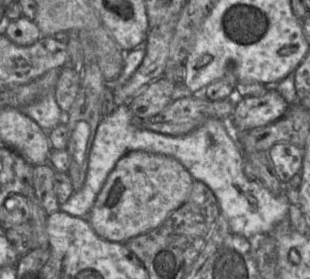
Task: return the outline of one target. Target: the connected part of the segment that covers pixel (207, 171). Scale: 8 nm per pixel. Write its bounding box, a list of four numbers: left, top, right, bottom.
[59,104,290,239]

